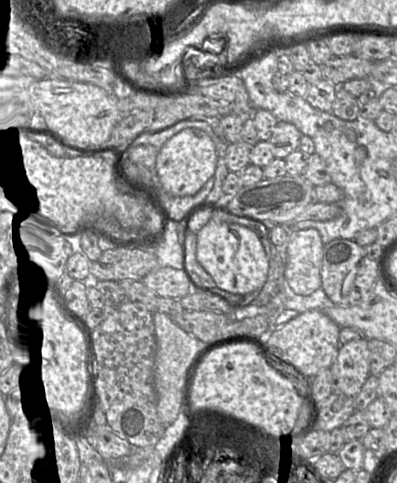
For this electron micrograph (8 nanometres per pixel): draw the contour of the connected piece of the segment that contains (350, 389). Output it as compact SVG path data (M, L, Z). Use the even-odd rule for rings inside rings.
M368 339L352 340L340 345L330 370L334 391L346 396L356 396L370 375Z

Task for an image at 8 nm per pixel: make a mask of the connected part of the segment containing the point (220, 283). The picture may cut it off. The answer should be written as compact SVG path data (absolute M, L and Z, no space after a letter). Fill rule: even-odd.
M210 219L197 233L196 258L218 288L234 294L257 292L268 277L269 259L259 236L240 224Z

